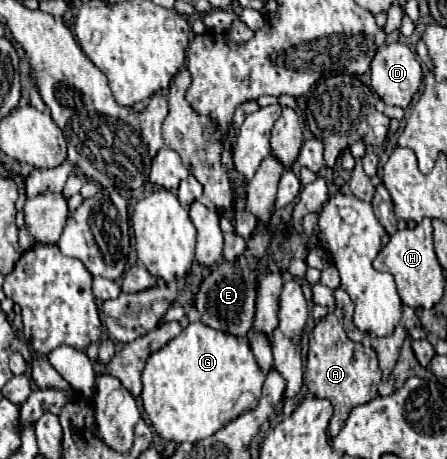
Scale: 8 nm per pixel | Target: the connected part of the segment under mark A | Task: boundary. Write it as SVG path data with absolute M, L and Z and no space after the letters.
M337 307L335 311L327 313L327 317L323 317L311 337L309 337L309 349L306 357L305 365L305 382L306 385L315 395L321 399L329 399L333 405L333 417L329 421L329 435L335 437L353 407L363 405L371 399L377 397L377 385L381 381L381 369L377 365L377 353L373 347L363 345L363 343L353 343L343 327L343 309Z

